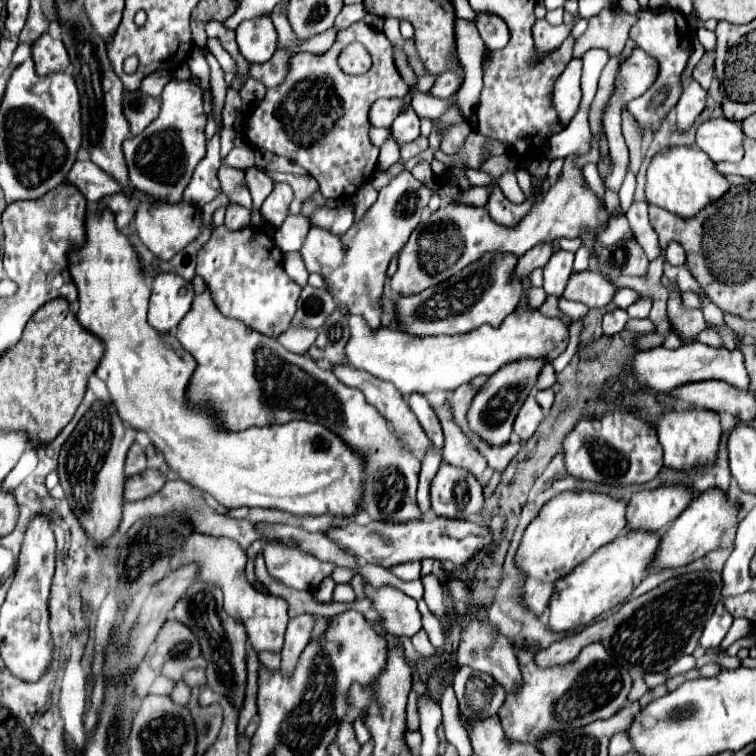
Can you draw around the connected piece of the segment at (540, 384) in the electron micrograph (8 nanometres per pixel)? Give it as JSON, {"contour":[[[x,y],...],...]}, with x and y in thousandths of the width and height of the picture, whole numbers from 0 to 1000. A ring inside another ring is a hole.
{"contour":[[[720,481],[717,489],[714,489],[714,500],[709,503],[709,513],[712,516],[722,516],[722,513],[728,513],[733,508],[733,503],[735,503],[733,487],[728,481]]]}

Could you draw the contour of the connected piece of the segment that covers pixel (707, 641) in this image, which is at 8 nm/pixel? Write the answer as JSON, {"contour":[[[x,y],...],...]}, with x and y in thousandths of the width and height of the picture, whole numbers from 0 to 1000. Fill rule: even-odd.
{"contour":[[[950,799],[942,817],[934,823],[931,828],[931,836],[929,836],[929,844],[926,844],[926,852],[934,857],[934,860],[942,860],[942,857],[950,857],[952,849],[958,847],[958,841],[963,839],[963,833],[970,824],[970,816],[955,807],[955,802]]]}

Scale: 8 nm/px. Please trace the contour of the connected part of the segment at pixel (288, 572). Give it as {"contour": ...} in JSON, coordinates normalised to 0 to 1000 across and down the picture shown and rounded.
{"contour":[[[362,717],[349,722],[349,741],[354,759],[389,780],[418,780],[421,772],[442,754],[442,746],[423,743],[405,730],[376,725]]]}

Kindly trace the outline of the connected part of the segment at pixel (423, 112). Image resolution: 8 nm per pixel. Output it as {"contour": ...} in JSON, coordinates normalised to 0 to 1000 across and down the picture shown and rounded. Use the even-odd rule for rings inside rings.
{"contour":[[[550,122],[548,124],[548,132],[545,132],[545,146],[550,148],[550,153],[558,159],[558,156],[566,156],[566,159],[579,159],[590,140],[598,138],[598,130],[590,130],[590,132],[582,132],[582,130],[574,130],[563,122]]]}

